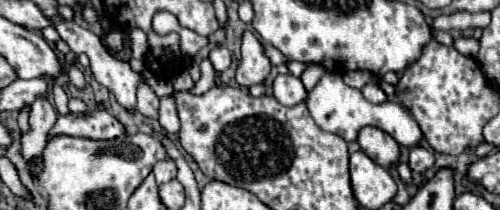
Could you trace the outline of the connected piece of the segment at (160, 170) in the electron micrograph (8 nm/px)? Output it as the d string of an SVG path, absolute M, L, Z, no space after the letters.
M161 160L153 166L153 174L157 178L157 184L163 184L163 182L169 182L169 180L175 178L177 166L171 160Z

